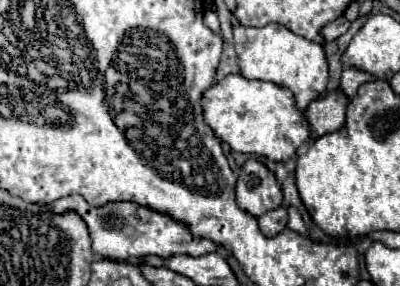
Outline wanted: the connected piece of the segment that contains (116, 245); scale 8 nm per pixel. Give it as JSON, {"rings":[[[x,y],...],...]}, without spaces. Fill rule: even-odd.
{"rings":[[[72,194],[60,200],[54,200],[50,204],[40,204],[54,214],[64,214],[64,212],[76,212],[82,216],[90,230],[92,238],[92,250],[108,260],[114,258],[142,258],[144,254],[156,254],[160,258],[168,258],[172,254],[188,254],[188,256],[202,256],[208,252],[216,252],[216,244],[212,240],[194,236],[188,232],[184,224],[174,222],[172,218],[158,214],[154,210],[148,210],[144,206],[138,206],[134,202],[114,202],[106,204],[102,208],[90,206],[82,196]]]}

